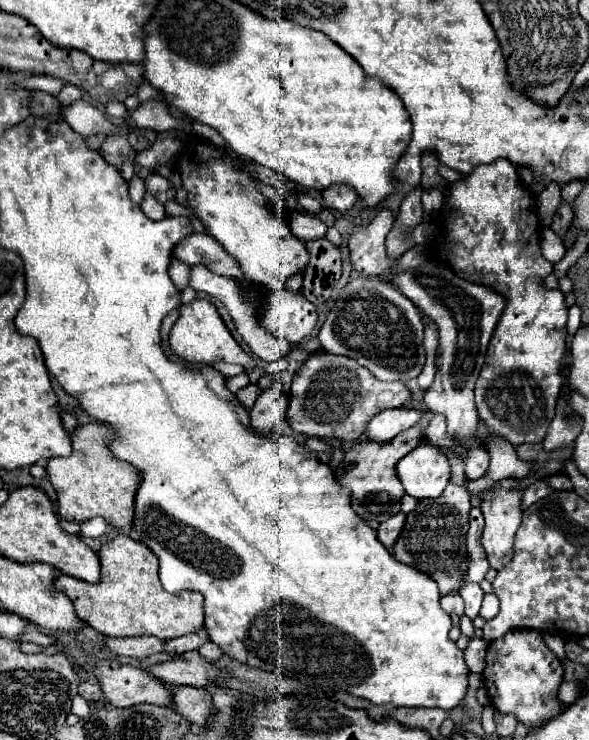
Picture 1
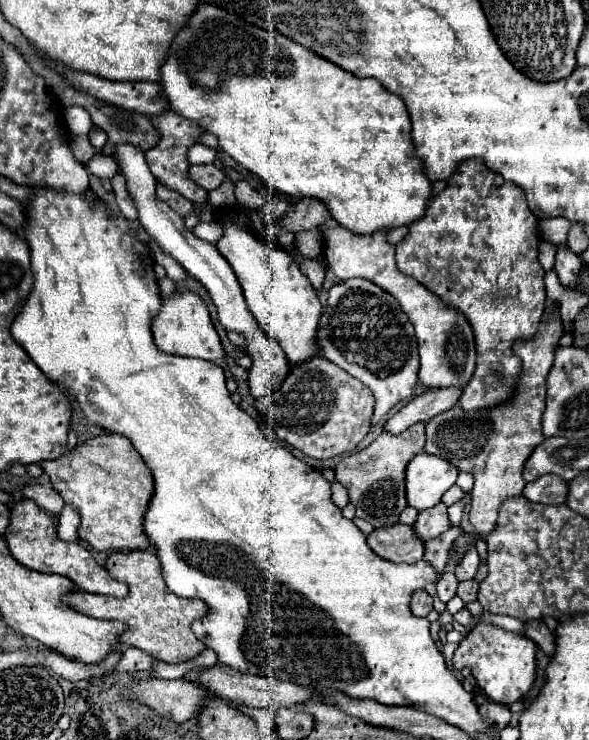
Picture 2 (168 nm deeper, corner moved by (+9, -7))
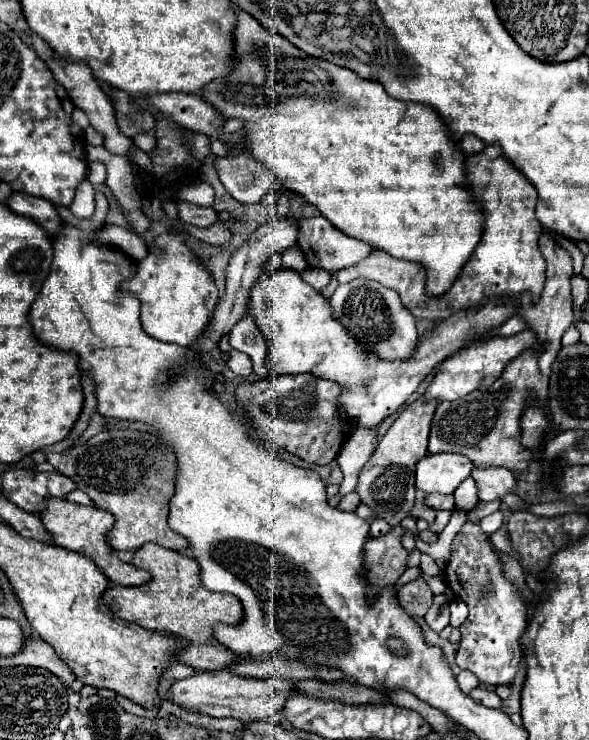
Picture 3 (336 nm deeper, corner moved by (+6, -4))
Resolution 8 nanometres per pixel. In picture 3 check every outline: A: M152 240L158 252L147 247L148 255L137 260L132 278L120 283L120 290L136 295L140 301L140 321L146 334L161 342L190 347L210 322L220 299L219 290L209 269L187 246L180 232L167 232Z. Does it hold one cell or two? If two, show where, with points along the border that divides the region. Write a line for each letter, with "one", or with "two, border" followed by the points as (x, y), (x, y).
A: one

